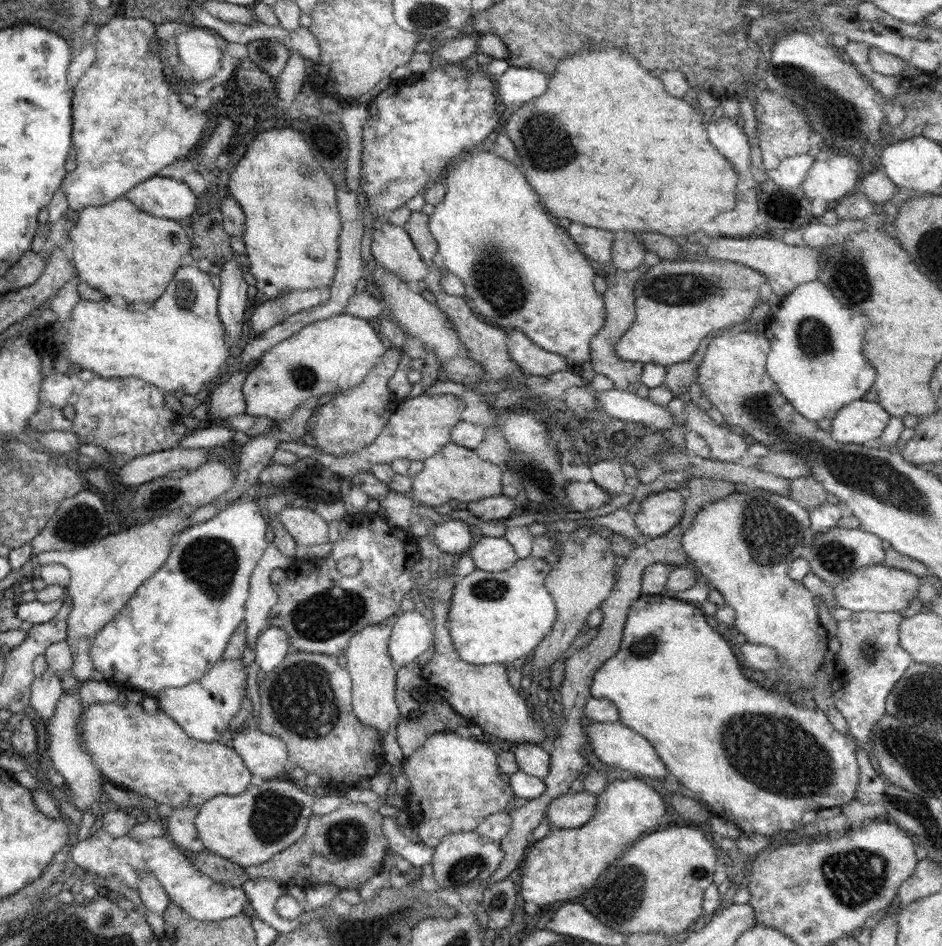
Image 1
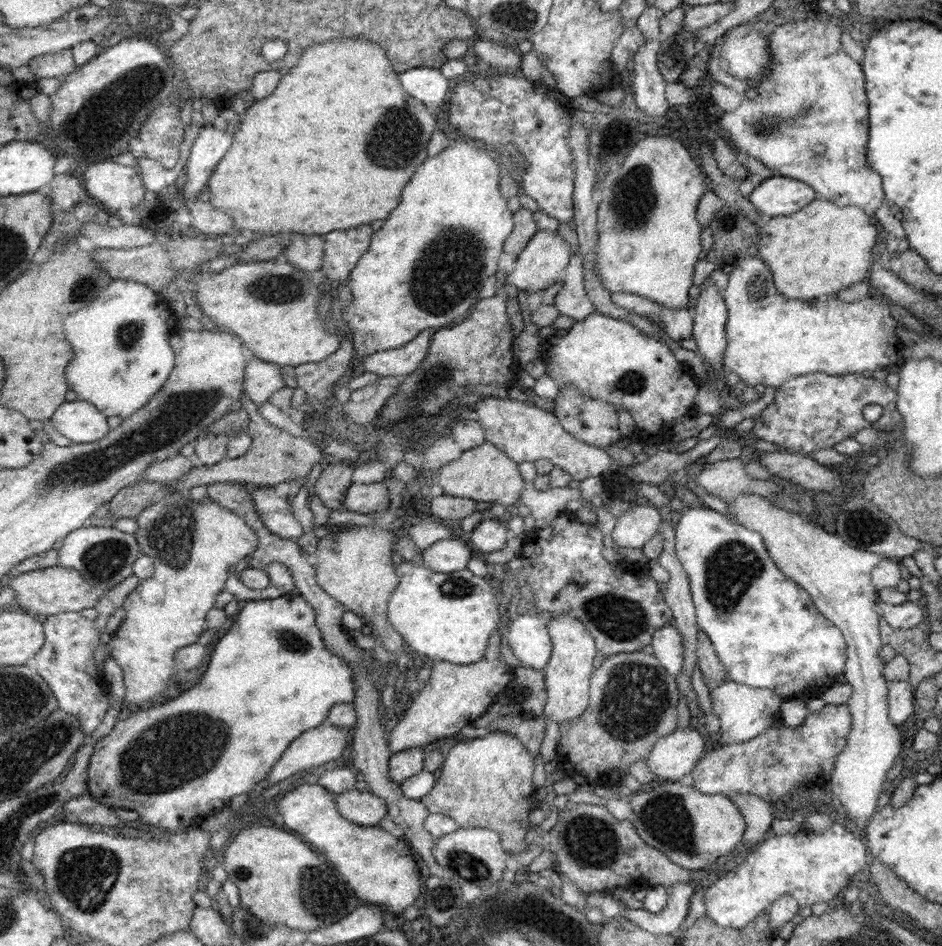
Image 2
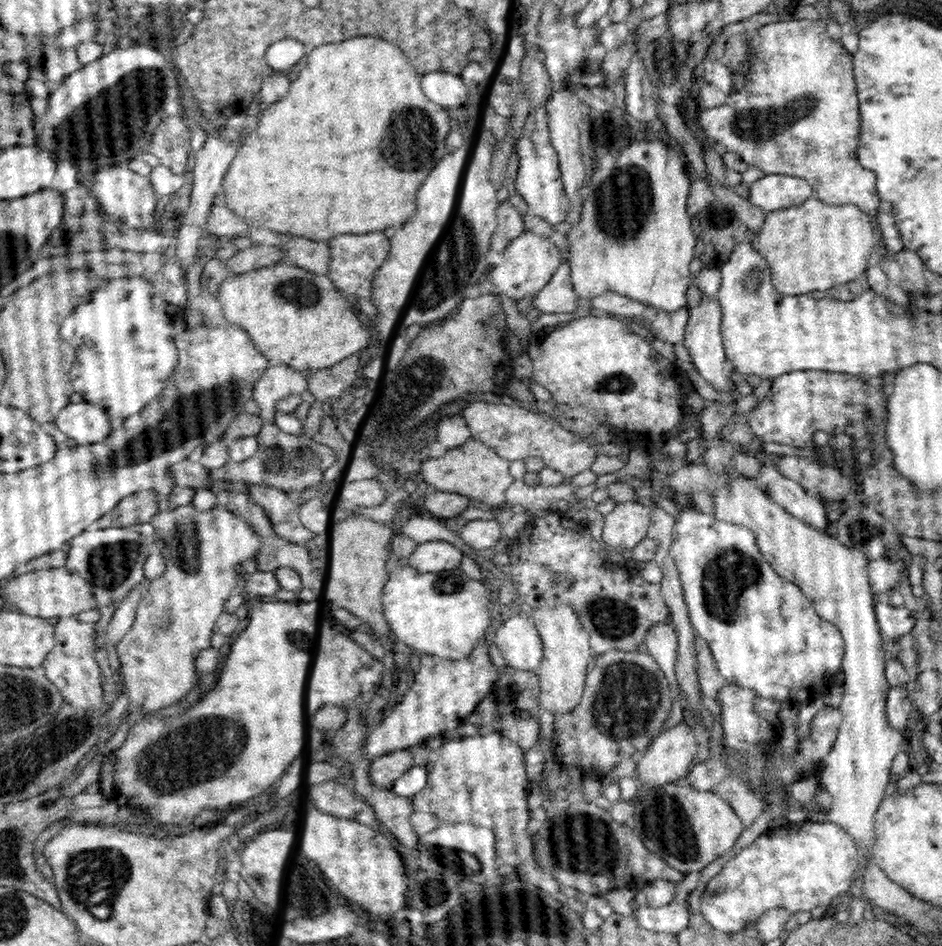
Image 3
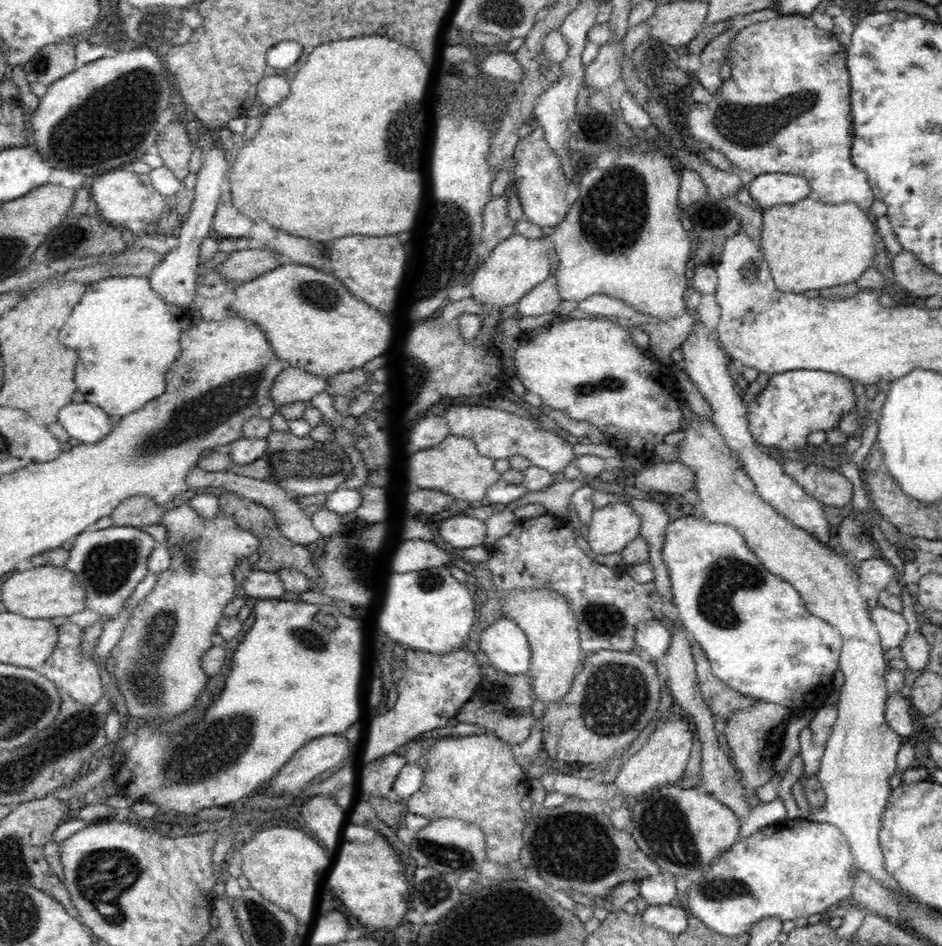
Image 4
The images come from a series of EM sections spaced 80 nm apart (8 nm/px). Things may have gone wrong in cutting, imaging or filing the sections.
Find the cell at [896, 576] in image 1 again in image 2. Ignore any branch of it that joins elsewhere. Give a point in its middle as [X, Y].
[54, 591]

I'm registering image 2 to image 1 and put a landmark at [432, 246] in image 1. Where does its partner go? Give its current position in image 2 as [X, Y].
[509, 246]

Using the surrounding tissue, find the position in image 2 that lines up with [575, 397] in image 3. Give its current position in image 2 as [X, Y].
[585, 400]

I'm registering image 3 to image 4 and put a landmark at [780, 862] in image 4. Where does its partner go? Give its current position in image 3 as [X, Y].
[782, 862]

